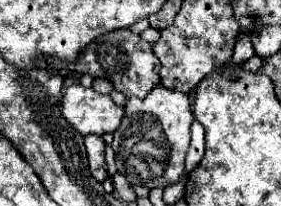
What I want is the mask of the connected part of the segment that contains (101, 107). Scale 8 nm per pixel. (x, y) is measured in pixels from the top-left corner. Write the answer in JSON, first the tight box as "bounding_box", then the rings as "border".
{"bounding_box":[60,84,124,136],"border":[[[70,84],[62,88],[60,114],[82,136],[102,136],[106,132],[114,132],[120,126],[124,108],[116,106],[110,96],[102,96],[80,84]]]}

